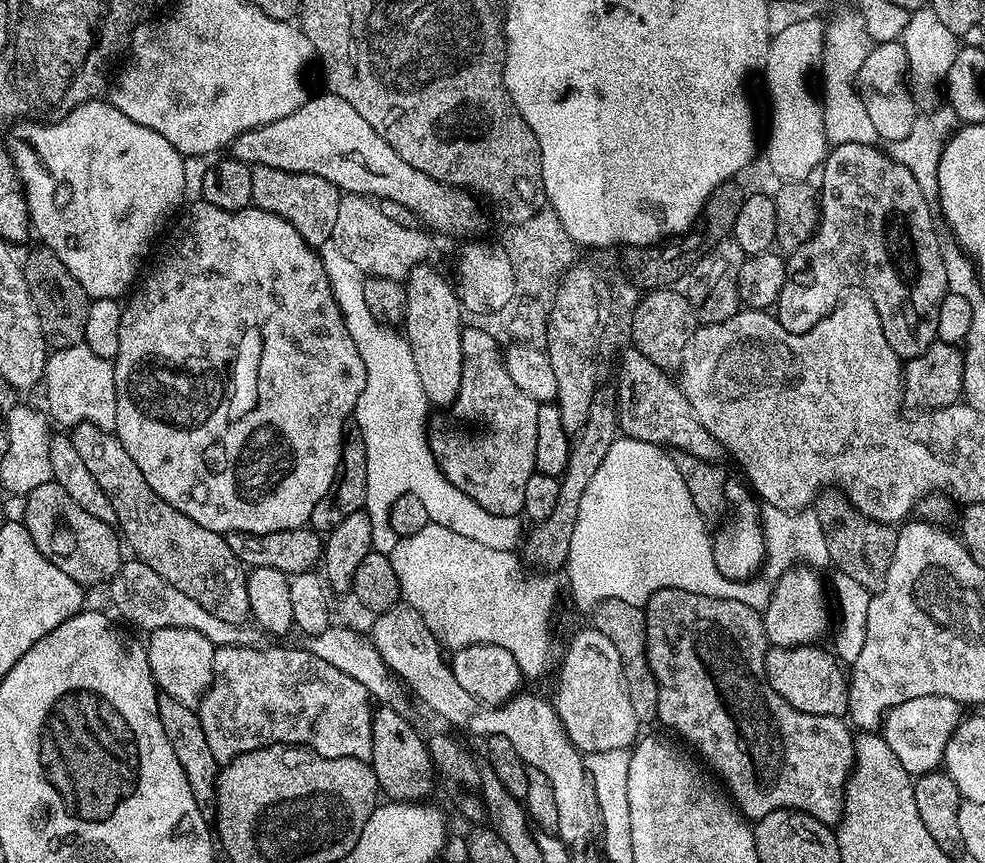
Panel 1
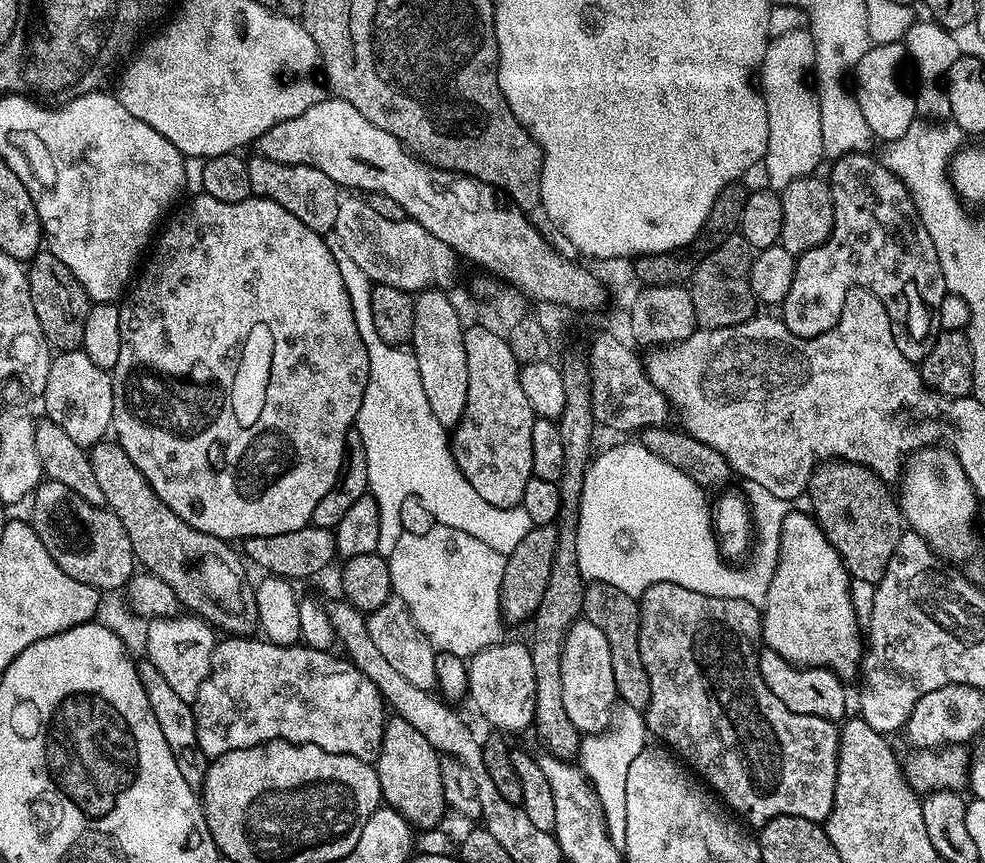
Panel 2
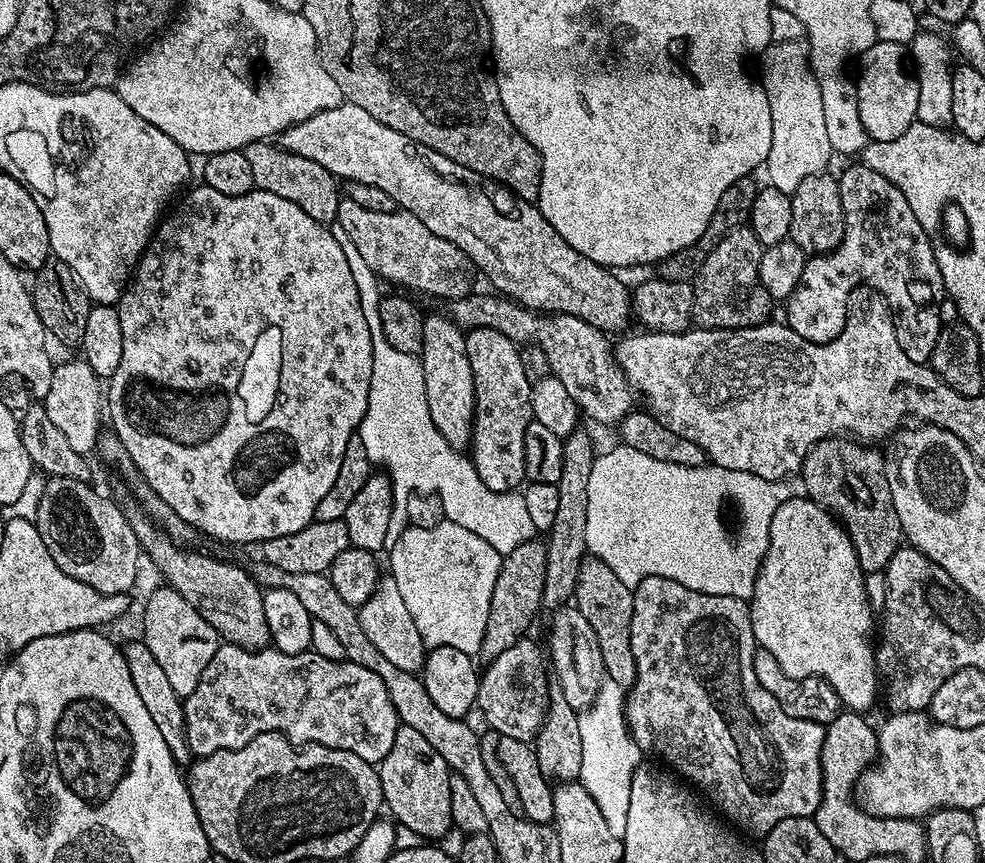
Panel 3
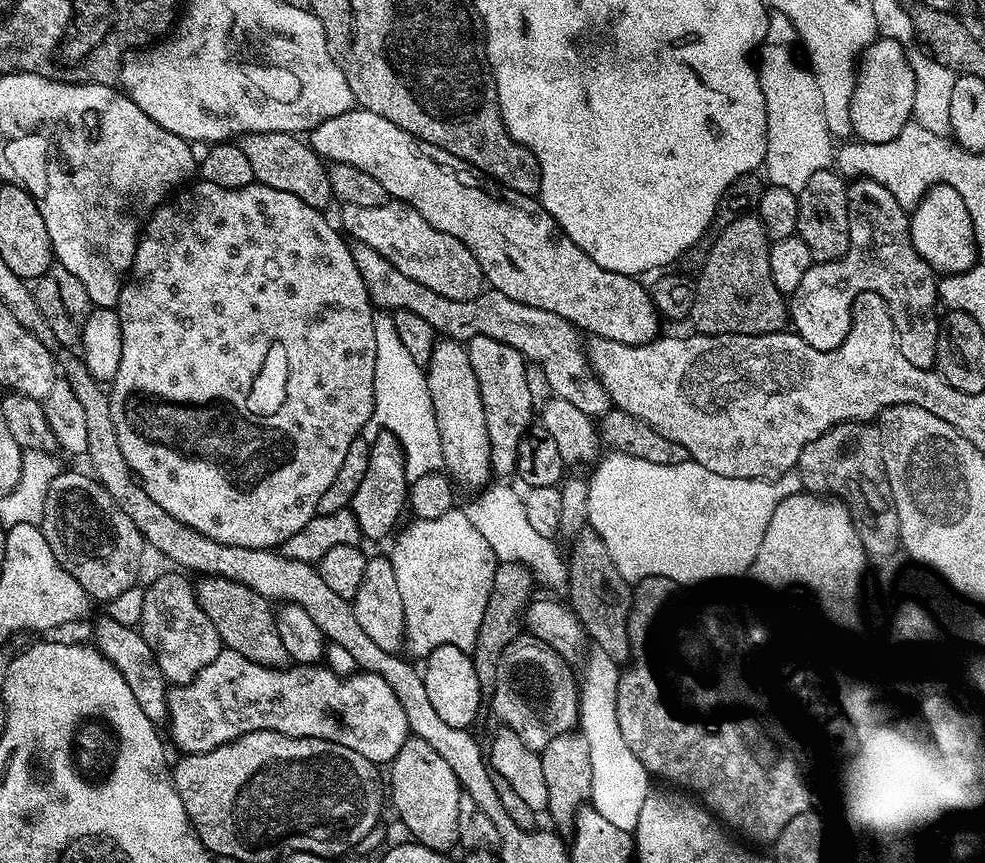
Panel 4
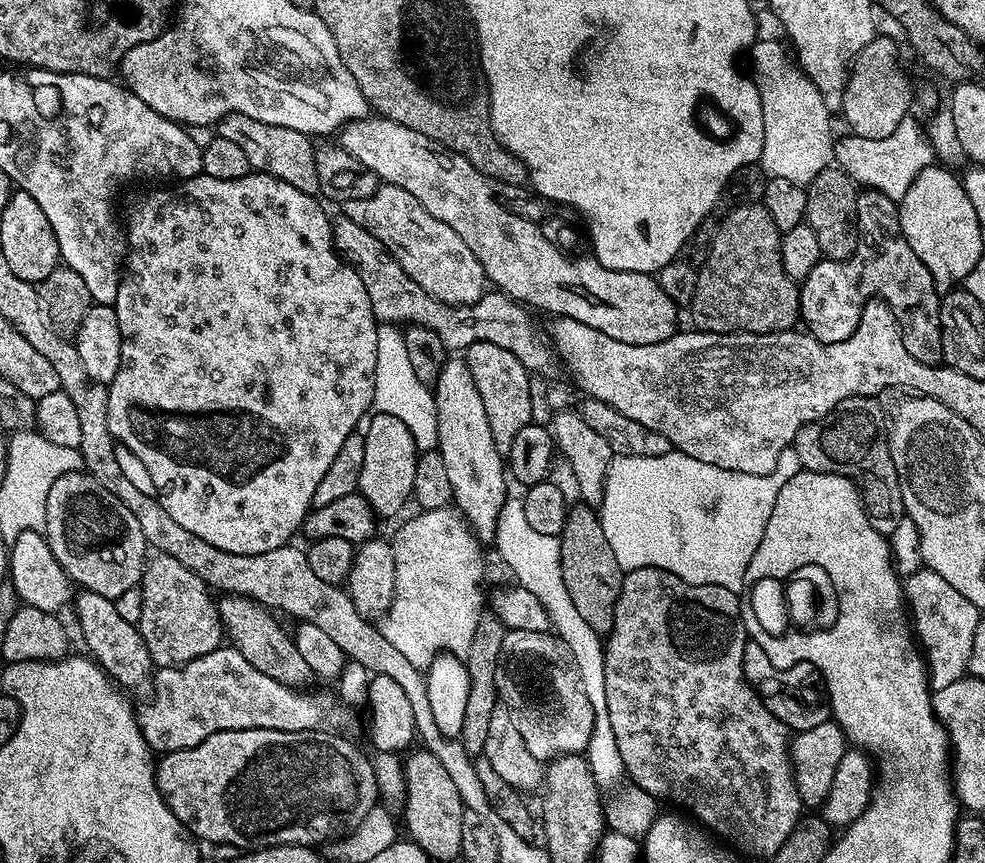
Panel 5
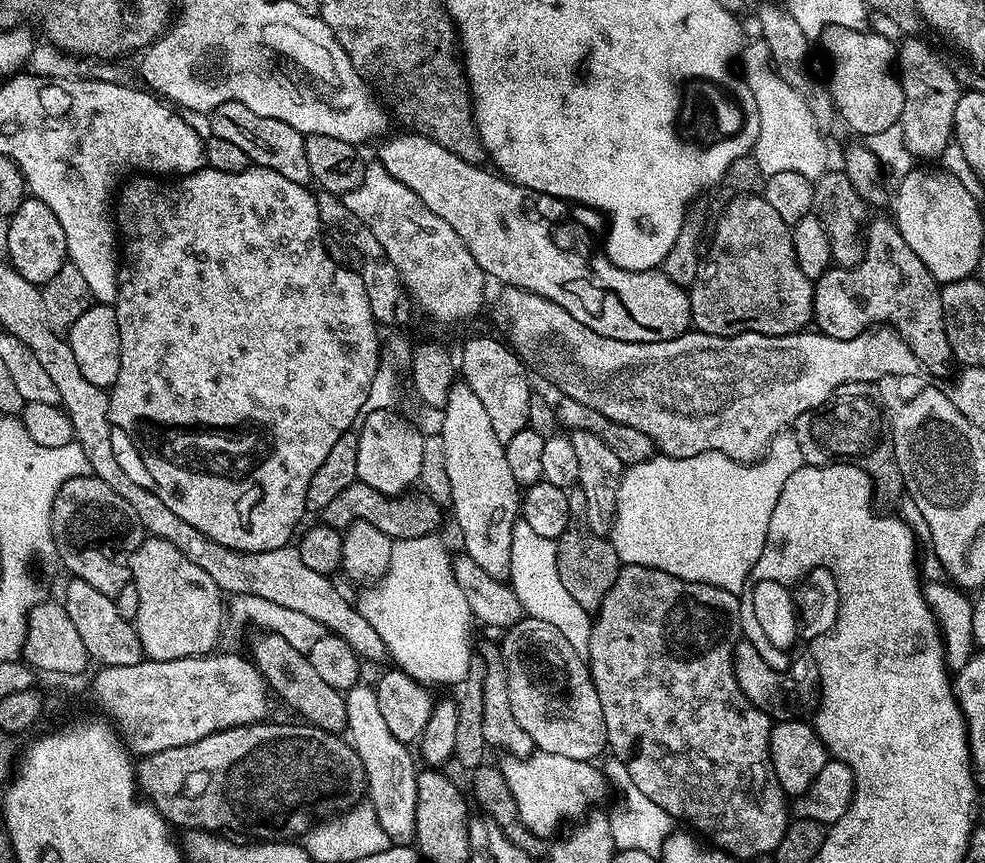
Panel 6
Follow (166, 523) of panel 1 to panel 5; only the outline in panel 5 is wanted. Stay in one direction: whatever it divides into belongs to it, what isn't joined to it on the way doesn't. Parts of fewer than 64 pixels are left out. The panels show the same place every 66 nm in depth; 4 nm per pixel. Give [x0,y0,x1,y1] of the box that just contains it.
[218,594,314,688]

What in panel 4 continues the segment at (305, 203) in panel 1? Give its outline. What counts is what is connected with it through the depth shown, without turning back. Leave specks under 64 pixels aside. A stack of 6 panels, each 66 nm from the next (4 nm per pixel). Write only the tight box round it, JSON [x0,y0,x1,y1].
[238,132,333,209]

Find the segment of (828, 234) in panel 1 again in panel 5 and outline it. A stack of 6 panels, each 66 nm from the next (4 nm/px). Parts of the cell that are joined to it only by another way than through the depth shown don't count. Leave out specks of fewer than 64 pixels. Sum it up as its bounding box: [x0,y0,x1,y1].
[799,190,943,365]

